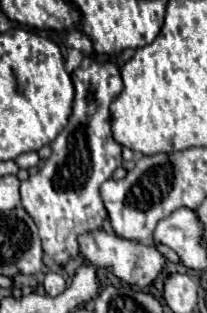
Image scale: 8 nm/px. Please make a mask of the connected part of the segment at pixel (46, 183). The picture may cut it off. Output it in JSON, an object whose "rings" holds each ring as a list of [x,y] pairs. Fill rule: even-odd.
{"rings":[[[84,57],[72,73],[72,83],[74,105],[70,123],[50,143],[52,155],[46,159],[46,165],[20,185],[22,207],[38,227],[44,253],[58,265],[80,257],[78,235],[102,229],[108,215],[98,189],[122,165],[122,145],[114,141],[110,127],[110,105],[122,91],[120,71],[112,63]]]}

